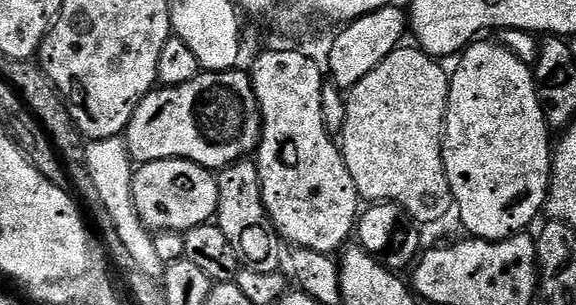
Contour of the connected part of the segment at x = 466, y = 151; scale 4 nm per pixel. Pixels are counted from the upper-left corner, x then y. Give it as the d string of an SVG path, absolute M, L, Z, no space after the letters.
M478 39L466 46L464 52L457 58L458 70L453 70L450 78L450 94L446 104L446 127L442 139L442 158L446 164L446 174L450 190L454 196L453 204L456 213L462 216L462 225L467 229L469 236L484 241L502 241L506 237L521 234L546 208L546 198L550 191L550 171L552 168L552 137L550 141L550 125L546 122L546 113L542 110L543 98L540 96L536 73L527 62L522 61L501 43L493 45L490 41Z

